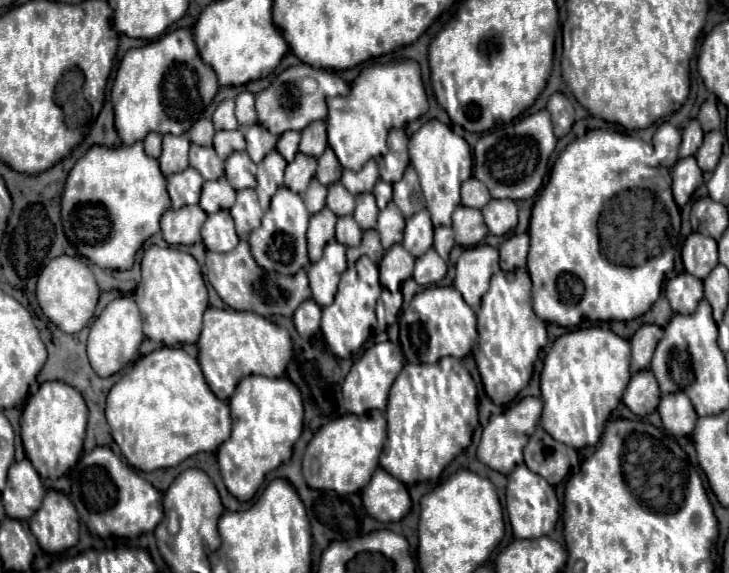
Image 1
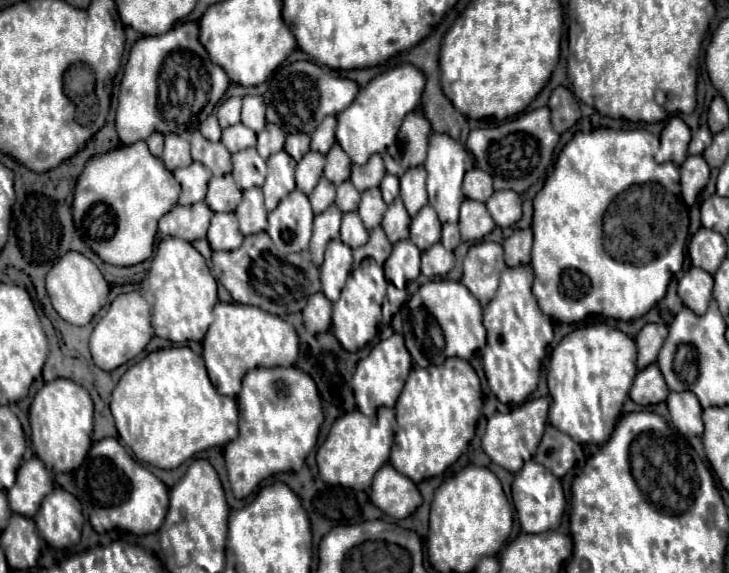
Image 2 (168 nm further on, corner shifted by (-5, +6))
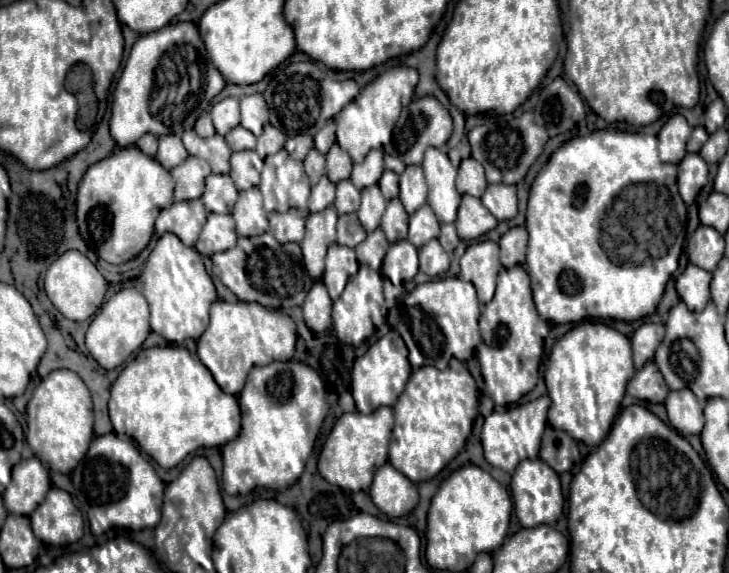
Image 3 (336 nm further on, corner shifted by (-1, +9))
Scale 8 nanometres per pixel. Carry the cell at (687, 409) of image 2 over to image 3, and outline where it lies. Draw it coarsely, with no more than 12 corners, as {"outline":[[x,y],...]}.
{"outline":[[689,388],[669,392],[668,422],[701,434],[703,408]]}

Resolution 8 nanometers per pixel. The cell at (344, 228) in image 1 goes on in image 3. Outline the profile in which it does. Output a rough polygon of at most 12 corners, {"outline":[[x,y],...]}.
{"outline":[[341,214],[337,244],[355,248],[365,240],[355,214]]}

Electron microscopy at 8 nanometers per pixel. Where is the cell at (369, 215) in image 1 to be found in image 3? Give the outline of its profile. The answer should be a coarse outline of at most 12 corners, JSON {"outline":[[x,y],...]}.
{"outline":[[377,186],[361,190],[359,220],[367,232],[379,226],[387,200]]}

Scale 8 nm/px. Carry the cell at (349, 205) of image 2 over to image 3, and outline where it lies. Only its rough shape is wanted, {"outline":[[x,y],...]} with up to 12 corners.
{"outline":[[351,180],[337,184],[339,214],[357,212],[361,192]]}

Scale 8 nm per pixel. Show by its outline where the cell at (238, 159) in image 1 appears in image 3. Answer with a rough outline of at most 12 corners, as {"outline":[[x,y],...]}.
{"outline":[[249,150],[233,152],[229,176],[239,190],[259,184]]}

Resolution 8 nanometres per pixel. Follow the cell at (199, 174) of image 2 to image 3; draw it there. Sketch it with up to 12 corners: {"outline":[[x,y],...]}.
{"outline":[[189,156],[171,170],[174,200],[199,198],[211,168]]}

